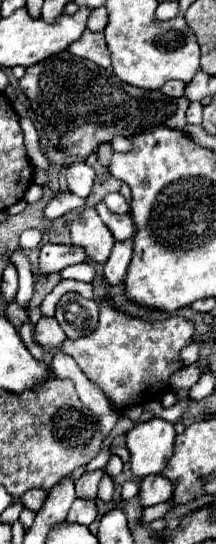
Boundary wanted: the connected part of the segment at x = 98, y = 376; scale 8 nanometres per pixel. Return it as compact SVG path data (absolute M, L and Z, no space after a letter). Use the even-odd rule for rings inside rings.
M104 296L96 330L80 340L66 338L60 350L70 354L80 370L104 392L112 408L122 412L128 406L144 406L152 400L160 400L170 390L170 376L184 368L180 350L192 342L192 336L194 322L184 316L150 322L114 308L112 298Z

